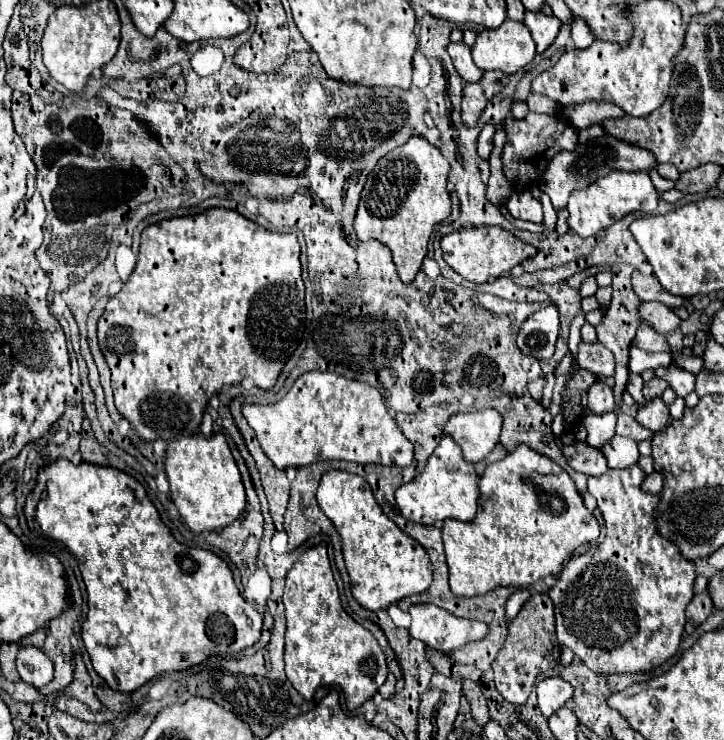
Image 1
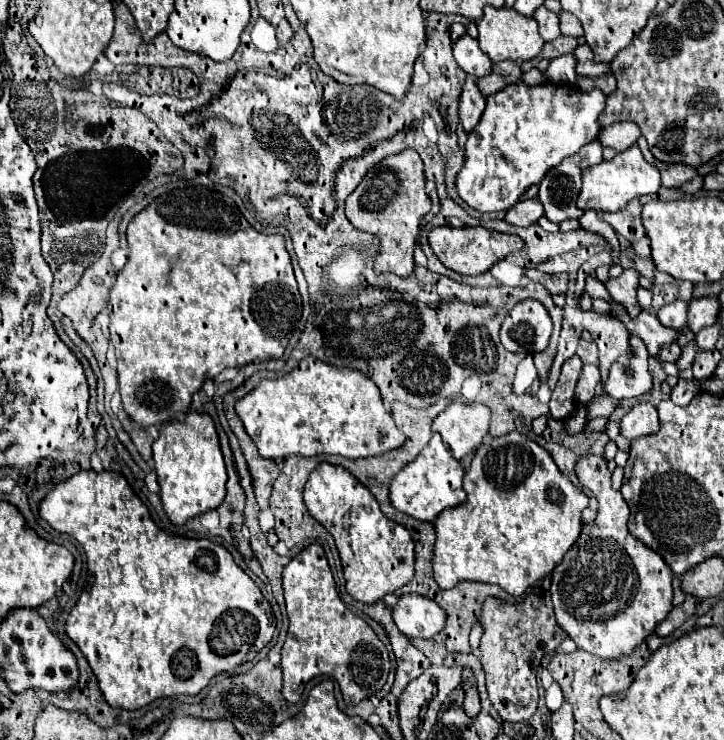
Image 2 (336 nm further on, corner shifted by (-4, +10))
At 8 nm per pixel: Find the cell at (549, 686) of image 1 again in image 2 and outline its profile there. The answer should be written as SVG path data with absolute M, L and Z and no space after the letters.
M556 681L552 685L548 685L546 689L546 707L550 711L556 711L560 709L560 705L564 703L564 695L560 693L560 685L556 685Z

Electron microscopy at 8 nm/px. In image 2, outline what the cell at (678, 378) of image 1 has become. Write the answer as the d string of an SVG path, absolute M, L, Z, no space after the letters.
M678 343L664 345L664 347L660 347L660 351L658 351L658 361L660 361L660 363L676 363L678 357L680 357L680 353L682 353L682 349L678 347Z

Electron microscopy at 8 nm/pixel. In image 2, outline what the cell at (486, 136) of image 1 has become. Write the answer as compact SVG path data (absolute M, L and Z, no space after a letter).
M466 77L462 95L460 95L460 123L464 127L466 133L470 133L476 125L476 121L480 121L482 113L484 113L484 105L486 105L486 97L478 91L476 81L472 77Z

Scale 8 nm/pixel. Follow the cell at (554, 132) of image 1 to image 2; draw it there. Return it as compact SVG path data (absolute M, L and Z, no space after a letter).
M518 81L490 95L480 123L466 141L466 161L456 177L460 197L482 213L510 209L530 185L540 183L550 167L598 137L596 119L602 109L604 93L600 89L582 93L574 85L550 81L536 87Z

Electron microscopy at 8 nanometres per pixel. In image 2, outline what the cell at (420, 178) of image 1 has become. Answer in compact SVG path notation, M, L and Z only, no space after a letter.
M404 149L376 163L346 199L348 221L360 231L380 237L380 255L374 261L374 269L378 273L390 271L400 277L408 277L414 271L412 253L420 233L420 219L430 213L430 209L432 201L426 193L424 163L414 149Z

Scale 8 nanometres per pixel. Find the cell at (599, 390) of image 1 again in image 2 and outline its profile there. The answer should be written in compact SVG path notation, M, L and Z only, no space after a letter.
M584 365L582 377L580 377L578 385L576 385L576 399L580 403L590 401L598 393L600 385L602 385L602 377L600 377L598 367L596 365Z

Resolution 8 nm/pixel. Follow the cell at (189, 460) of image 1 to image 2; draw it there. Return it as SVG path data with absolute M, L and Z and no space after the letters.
M188 413L184 423L170 423L160 429L160 437L152 445L154 469L160 483L160 499L168 519L184 525L188 519L216 509L224 501L224 485L228 481L224 457L220 451L214 419L208 413Z

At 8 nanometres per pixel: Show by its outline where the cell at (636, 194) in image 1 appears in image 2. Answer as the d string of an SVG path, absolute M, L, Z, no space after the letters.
M638 145L628 147L626 151L618 153L614 159L610 161L602 161L600 165L588 167L582 173L582 191L578 195L576 207L586 211L586 209L594 209L594 211L620 211L626 207L626 203L638 195L654 195L660 187L660 171L650 165L642 153Z

